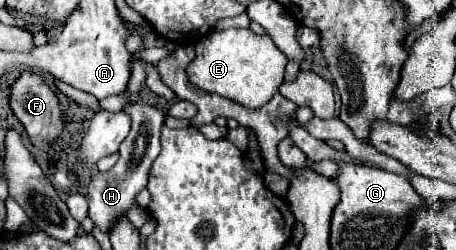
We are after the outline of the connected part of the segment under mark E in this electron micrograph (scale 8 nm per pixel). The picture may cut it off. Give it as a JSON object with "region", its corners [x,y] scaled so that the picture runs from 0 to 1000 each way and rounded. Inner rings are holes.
{"region":[[[493,116],[450,140],[432,180],[432,228],[410,268],[414,324],[458,372],[511,396],[546,436],[581,420],[616,348],[629,228],[590,140],[559,140],[550,116]]]}

